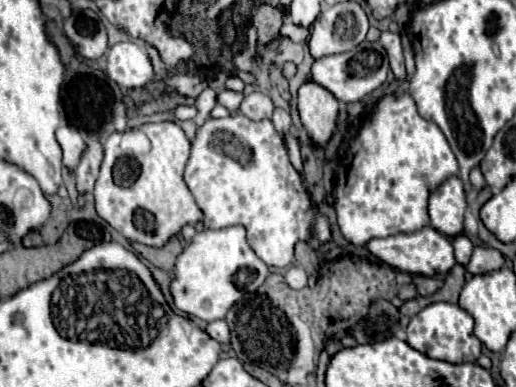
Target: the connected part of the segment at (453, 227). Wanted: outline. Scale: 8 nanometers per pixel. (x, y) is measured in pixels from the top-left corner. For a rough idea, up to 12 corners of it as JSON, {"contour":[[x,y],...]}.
{"contour":[[449,176],[429,196],[431,226],[461,234],[463,182]]}

